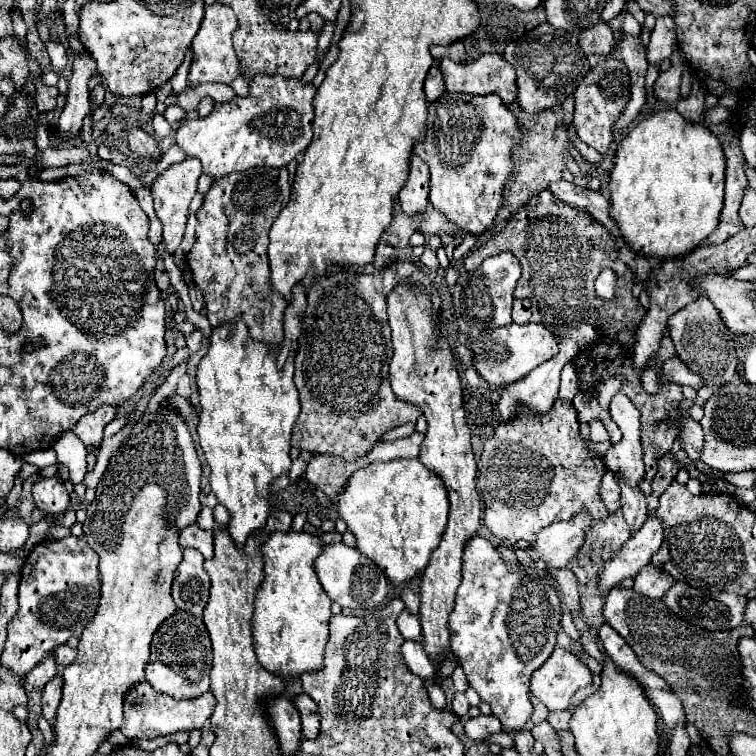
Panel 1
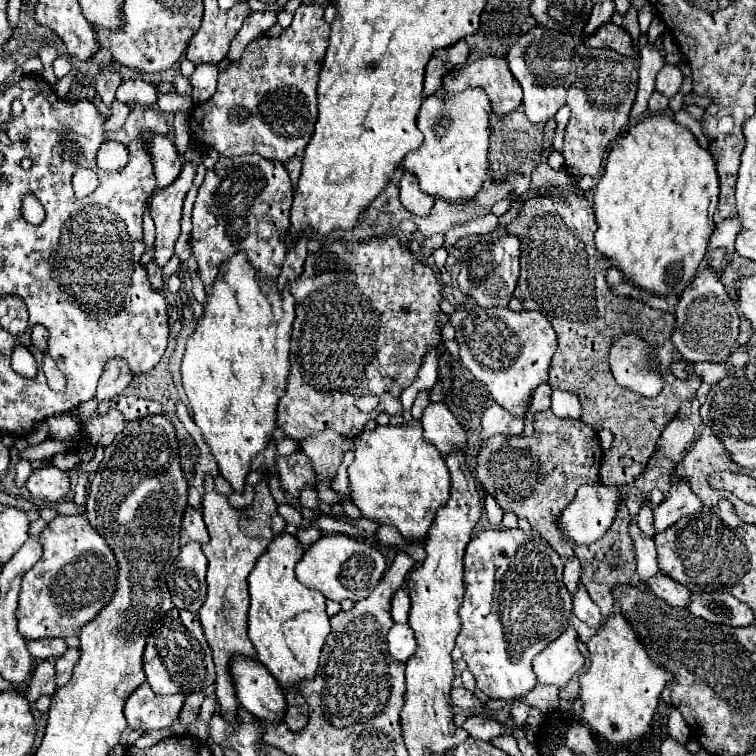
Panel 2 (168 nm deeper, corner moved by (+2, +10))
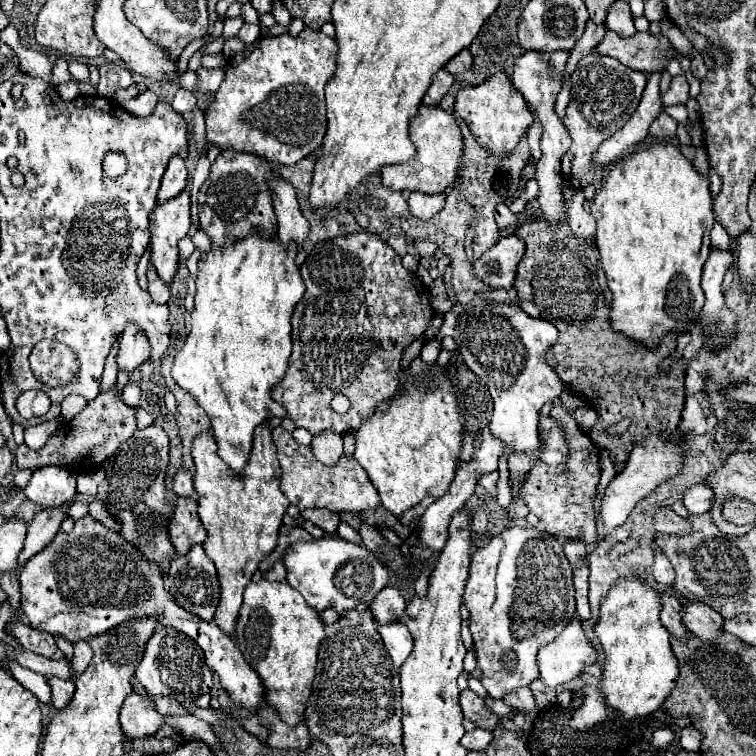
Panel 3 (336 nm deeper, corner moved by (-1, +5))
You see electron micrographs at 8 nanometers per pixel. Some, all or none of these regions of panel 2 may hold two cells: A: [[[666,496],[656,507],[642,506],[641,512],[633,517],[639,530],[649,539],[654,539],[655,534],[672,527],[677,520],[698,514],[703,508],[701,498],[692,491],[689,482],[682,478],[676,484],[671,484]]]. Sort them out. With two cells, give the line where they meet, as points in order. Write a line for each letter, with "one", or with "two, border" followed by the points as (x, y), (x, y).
A: two, border (653, 507), (653, 530), (656, 533)

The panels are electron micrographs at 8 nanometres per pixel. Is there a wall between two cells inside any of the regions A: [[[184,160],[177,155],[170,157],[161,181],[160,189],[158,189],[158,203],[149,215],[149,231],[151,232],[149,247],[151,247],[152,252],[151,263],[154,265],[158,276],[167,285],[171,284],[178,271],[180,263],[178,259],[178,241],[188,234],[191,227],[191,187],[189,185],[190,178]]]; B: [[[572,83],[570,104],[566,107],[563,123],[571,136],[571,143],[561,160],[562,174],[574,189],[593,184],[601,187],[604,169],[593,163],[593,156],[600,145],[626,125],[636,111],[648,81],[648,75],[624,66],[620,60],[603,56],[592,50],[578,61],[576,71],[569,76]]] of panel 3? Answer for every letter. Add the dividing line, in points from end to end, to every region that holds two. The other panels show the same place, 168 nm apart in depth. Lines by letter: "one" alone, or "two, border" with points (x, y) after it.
A: two, border (188, 183), (176, 195), (158, 202)
B: one

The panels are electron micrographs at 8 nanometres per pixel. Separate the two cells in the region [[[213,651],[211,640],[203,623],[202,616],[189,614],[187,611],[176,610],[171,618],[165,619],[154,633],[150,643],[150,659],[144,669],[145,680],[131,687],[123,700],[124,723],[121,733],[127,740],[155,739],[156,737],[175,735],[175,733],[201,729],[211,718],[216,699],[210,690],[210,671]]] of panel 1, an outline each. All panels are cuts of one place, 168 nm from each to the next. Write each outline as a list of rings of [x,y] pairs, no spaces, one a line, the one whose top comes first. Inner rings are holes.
[[[176,610],[165,619],[154,633],[150,643],[150,659],[144,669],[147,683],[175,699],[188,699],[210,691],[210,671],[213,651],[202,616]]]
[[[146,680],[131,687],[123,700],[124,723],[120,727],[121,733],[127,740],[155,739],[156,737],[175,735],[175,733],[201,729],[211,718],[216,704],[211,690],[203,695],[188,699],[175,699],[171,695],[156,691]]]

